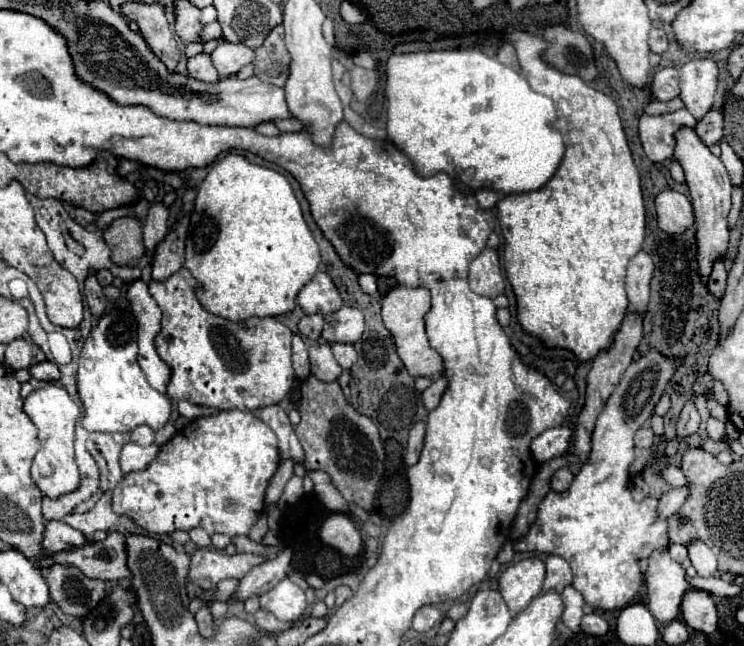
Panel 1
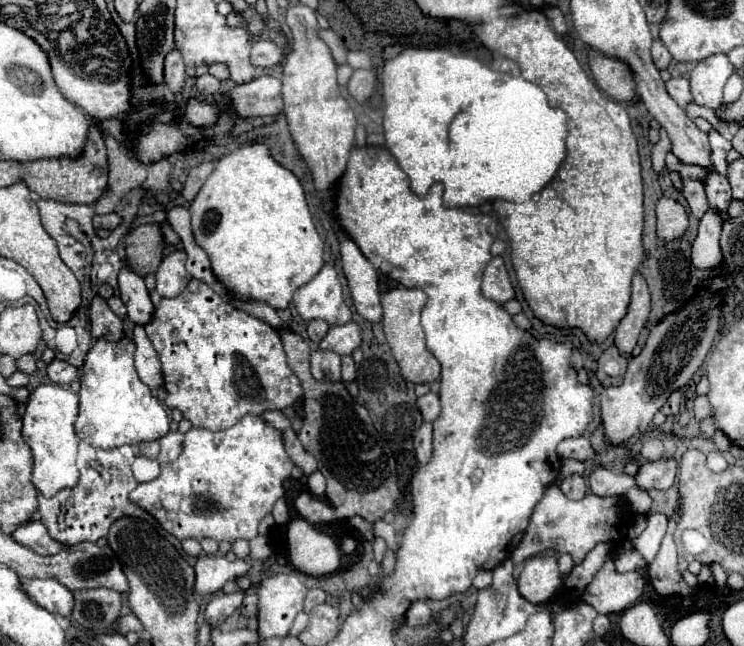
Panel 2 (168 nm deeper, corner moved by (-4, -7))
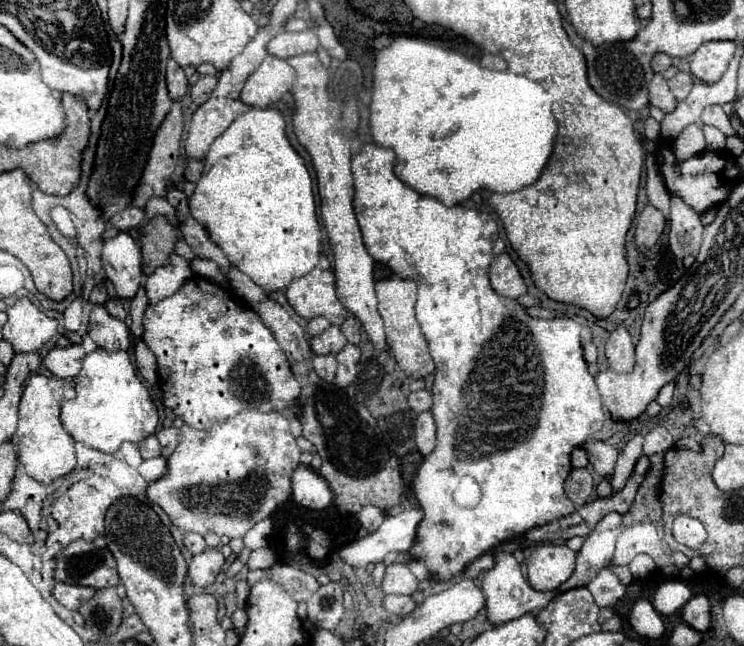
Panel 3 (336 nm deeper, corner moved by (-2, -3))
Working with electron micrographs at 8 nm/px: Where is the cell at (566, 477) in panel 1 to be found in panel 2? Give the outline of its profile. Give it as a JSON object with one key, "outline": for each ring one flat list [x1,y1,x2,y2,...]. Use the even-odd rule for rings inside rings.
{"outline":[[581,475,565,477,559,487,561,487,561,491,563,491,569,499,573,499,573,501,583,499,583,497,587,495,587,483,585,483,585,479,583,479]]}

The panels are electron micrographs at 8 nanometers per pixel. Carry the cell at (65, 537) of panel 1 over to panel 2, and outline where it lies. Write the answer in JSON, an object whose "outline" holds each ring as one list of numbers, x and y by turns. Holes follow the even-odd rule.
{"outline":[[31,519,31,521,23,523,23,525,19,525,11,533,11,537,17,543,33,549,39,555,47,555,47,553,53,555,53,553,59,553,59,549,65,547,65,545,59,545,57,541,51,541,51,537,47,537,47,529,39,519]]}

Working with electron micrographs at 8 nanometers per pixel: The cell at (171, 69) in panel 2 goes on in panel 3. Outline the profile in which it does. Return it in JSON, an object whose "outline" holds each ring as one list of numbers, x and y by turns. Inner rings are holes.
{"outline":[[169,59,169,63,167,63,167,87,169,87,169,93,173,99,183,97,189,87,183,67,177,65,177,61,173,61,173,59]]}

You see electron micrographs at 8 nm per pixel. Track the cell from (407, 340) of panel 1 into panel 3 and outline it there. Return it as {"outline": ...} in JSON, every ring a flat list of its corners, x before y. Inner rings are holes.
{"outline":[[383,279,377,283,379,297,379,315,385,323,387,347,395,355,401,371,409,377,427,377,435,371,435,363,429,355,427,341,421,333,421,327,415,319,415,301,417,301,417,283,411,279]]}

